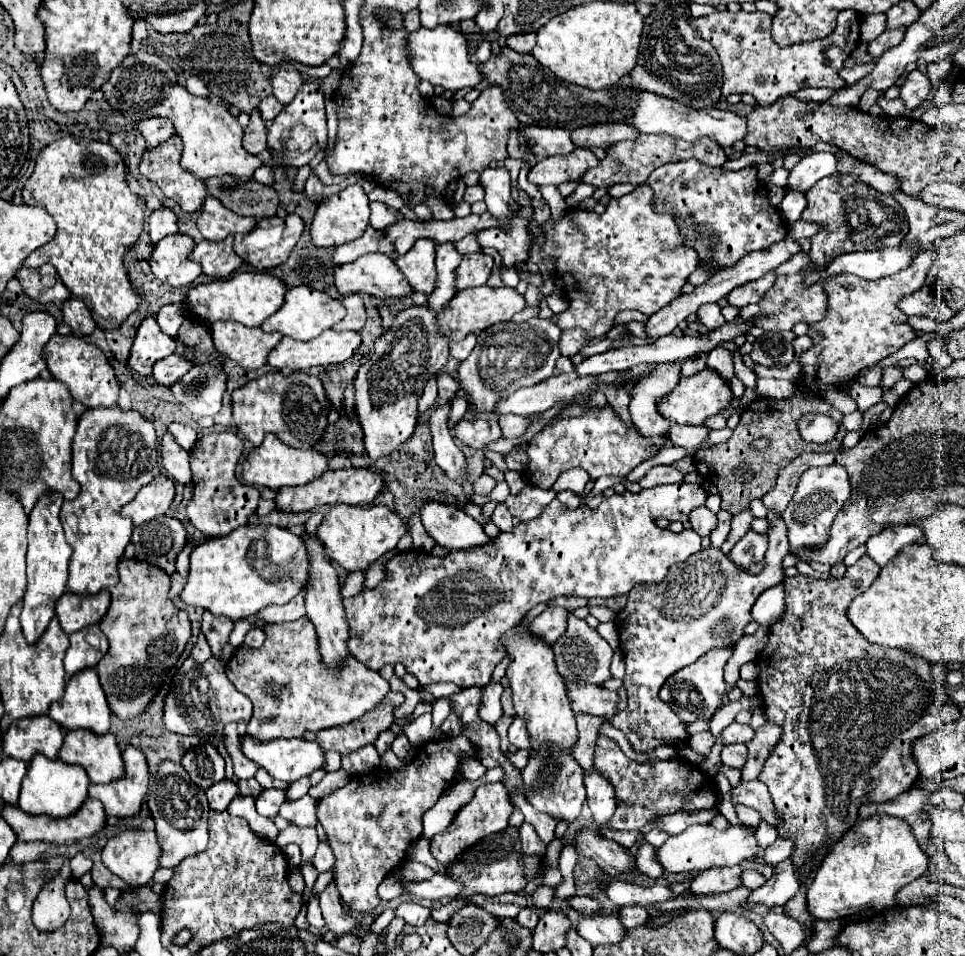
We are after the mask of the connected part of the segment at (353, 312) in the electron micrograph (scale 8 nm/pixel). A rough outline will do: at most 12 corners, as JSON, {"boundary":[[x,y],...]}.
{"boundary":[[347,295],[347,315],[333,327],[335,331],[361,331],[367,321],[359,295]]}

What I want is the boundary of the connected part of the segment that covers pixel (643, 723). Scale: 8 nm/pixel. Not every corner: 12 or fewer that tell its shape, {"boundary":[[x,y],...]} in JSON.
{"boundary":[[785,523],[759,575],[709,547],[635,587],[615,625],[635,753],[689,741],[657,697],[709,649],[735,645],[785,579]]}

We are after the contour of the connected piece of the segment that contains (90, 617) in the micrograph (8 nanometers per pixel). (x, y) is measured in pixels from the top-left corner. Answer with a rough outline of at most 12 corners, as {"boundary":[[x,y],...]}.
{"boundary":[[65,593],[55,615],[71,635],[99,623],[111,605],[111,593],[91,601]]}

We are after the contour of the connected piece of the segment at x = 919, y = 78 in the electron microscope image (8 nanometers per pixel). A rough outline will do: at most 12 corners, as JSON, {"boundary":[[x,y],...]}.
{"boundary":[[919,69],[901,85],[901,99],[915,109],[931,93],[931,81]]}

